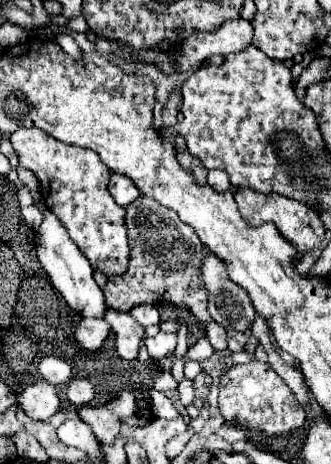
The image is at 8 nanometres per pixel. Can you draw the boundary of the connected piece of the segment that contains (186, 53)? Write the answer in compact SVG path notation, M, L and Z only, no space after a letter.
M227 20L215 32L195 32L187 38L177 50L177 70L179 72L193 72L199 68L199 62L213 54L231 54L241 52L251 44L253 28L247 20Z

